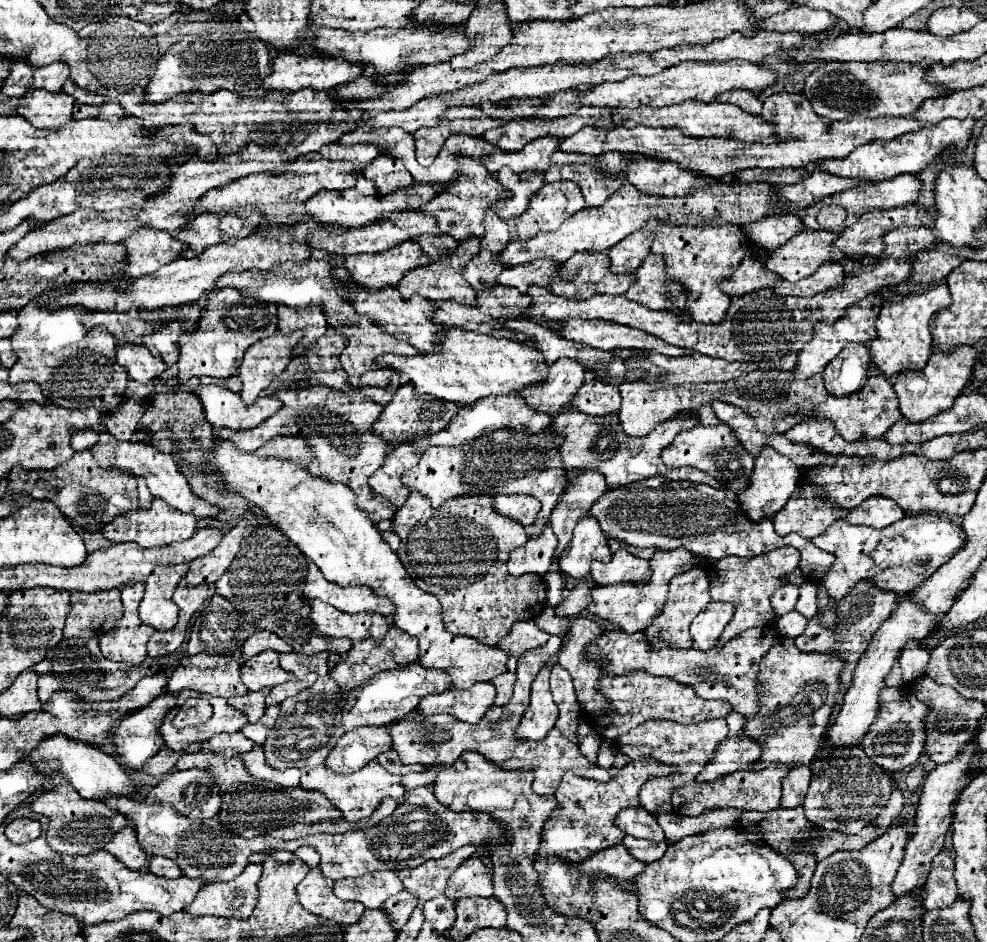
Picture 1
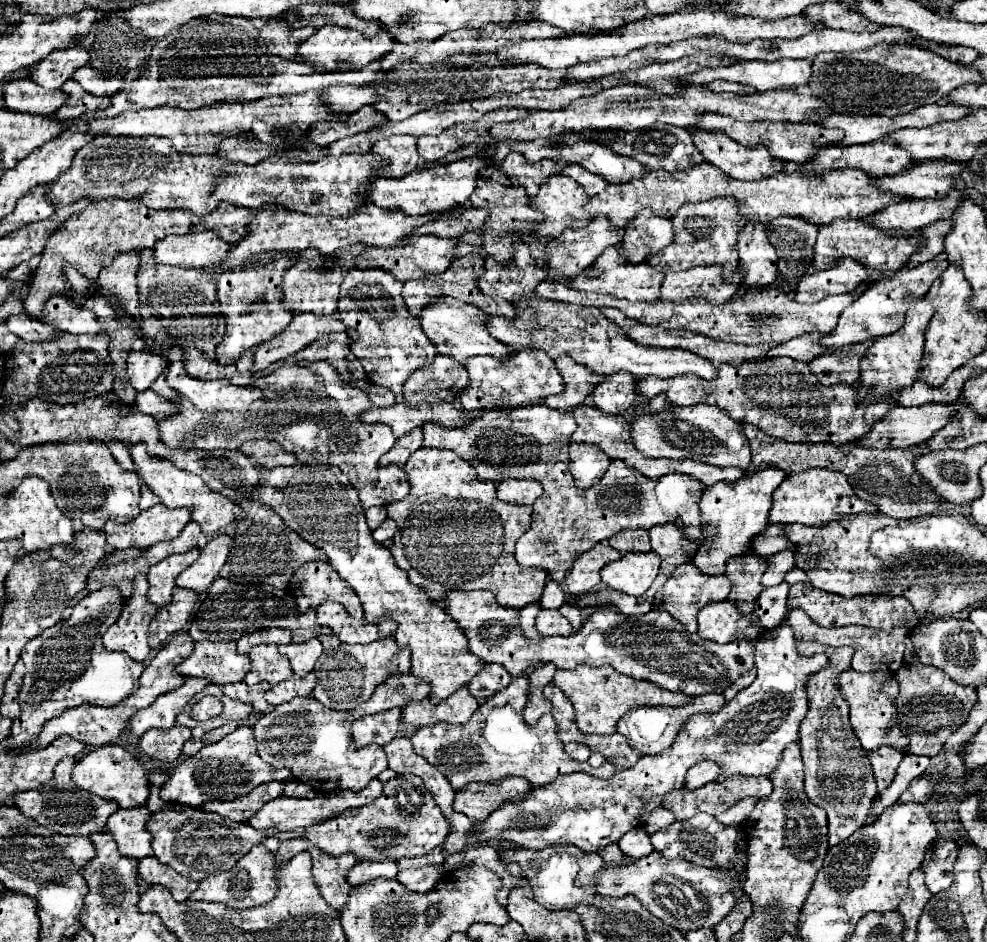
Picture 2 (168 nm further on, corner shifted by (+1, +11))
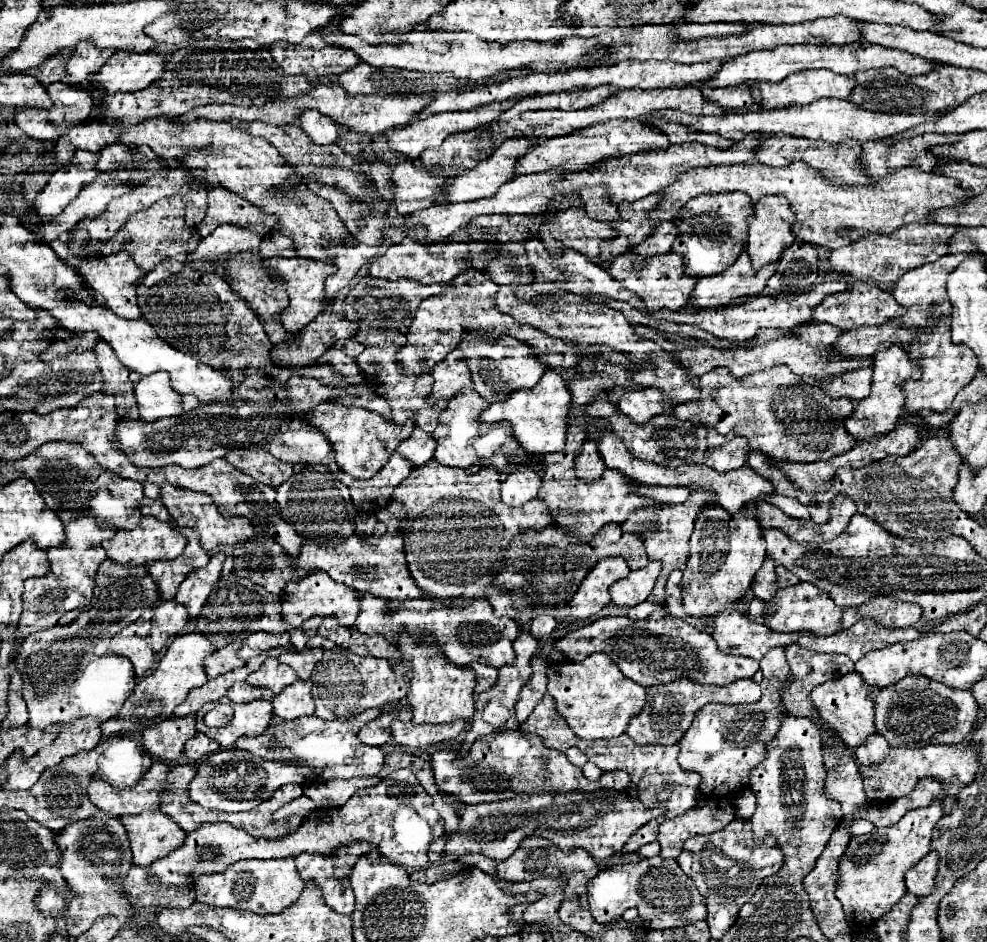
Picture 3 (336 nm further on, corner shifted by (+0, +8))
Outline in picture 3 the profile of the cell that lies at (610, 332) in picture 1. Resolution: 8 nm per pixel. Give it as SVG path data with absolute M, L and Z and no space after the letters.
M813 323L813 325L803 325L803 327L793 327L789 331L789 337L781 337L775 341L765 341L753 347L735 347L735 349L715 349L715 347L691 347L675 353L675 359L681 361L681 365L691 367L693 377L701 377L703 373L709 373L717 367L727 367L733 377L747 377L755 371L763 371L775 365L787 365L795 375L811 375L817 379L827 379L827 377L839 377L841 373L849 373L853 369L865 369L873 365L871 357L843 357L839 353L831 353L831 347L837 343L837 337L843 333L843 329L837 329L835 325L827 323Z

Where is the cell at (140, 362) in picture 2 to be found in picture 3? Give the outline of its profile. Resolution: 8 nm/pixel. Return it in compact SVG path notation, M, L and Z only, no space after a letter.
M153 373L135 385L135 399L141 421L159 421L165 417L181 417L183 397L169 385L167 373Z

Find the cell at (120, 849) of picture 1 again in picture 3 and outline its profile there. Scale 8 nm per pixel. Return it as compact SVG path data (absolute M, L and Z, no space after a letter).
M163 811L123 817L121 823L127 827L133 863L139 867L149 867L185 841L185 831Z

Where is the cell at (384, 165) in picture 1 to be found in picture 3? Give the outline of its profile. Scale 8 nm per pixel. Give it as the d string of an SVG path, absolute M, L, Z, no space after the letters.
M511 97L507 101L501 101L501 103L489 103L489 105L481 105L477 109L471 109L471 111L453 111L453 113L437 113L437 115L431 115L431 117L425 117L425 119L415 119L413 123L401 127L401 129L395 129L391 135L389 135L389 145L393 151L399 151L403 155L407 155L411 161L417 161L421 151L423 149L429 149L429 147L441 147L441 143L447 139L447 135L453 135L453 133L465 133L465 131L473 131L477 127L483 127L491 121L495 121L503 111L511 109L521 97Z

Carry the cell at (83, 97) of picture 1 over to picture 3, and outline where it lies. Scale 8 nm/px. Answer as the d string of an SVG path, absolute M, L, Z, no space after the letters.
M119 50L99 69L97 79L101 81L101 91L119 93L119 91L141 91L153 81L163 79L167 59L155 53L131 53Z

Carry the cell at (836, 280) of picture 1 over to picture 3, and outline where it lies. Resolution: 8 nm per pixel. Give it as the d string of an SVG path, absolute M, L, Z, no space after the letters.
M867 283L861 285L861 293L859 291L845 291L845 293L835 293L835 295L827 295L823 299L823 303L819 307L813 309L813 317L819 323L831 323L837 325L841 329L855 329L861 325L883 325L895 317L903 317L905 309L895 301L895 297L891 293L881 291L879 287Z

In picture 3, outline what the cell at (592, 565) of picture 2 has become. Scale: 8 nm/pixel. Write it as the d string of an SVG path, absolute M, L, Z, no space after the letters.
M607 557L595 565L583 579L571 601L571 617L577 621L595 619L597 613L611 603L609 587L629 575L629 567L621 557Z

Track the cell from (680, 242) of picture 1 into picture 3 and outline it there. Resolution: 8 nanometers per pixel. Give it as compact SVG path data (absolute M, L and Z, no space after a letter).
M725 193L725 195L703 195L685 203L677 213L673 223L683 231L673 243L673 251L685 257L685 273L691 277L703 277L721 273L727 269L743 249L743 231L747 229L747 219L753 215L753 203L745 193Z

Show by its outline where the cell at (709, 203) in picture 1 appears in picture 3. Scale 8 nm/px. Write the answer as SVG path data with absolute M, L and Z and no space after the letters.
M797 161L789 167L769 167L761 163L751 165L721 165L721 167L697 167L679 177L673 185L665 187L663 205L657 207L651 217L653 221L675 219L677 211L693 197L705 193L731 193L743 191L753 203L763 195L783 195L791 199L791 209L797 215L797 223L793 225L793 233L811 243L827 249L839 249L851 245L853 241L867 237L869 233L893 233L897 227L909 223L929 223L929 213L943 207L959 207L965 205L969 193L957 185L951 177L939 173L925 173L917 167L903 167L895 173L877 179L871 187L861 185L833 185L827 183L823 175L819 175L809 165Z

